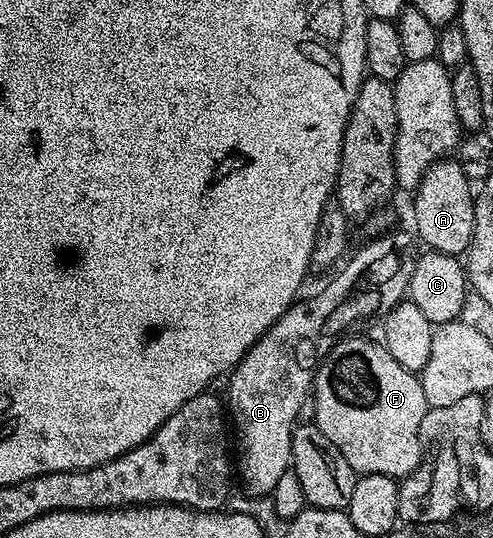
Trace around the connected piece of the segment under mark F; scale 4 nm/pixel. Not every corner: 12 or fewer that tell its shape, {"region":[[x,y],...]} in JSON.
{"region":[[344,337],[315,372],[313,424],[356,475],[423,458],[419,378]]}

